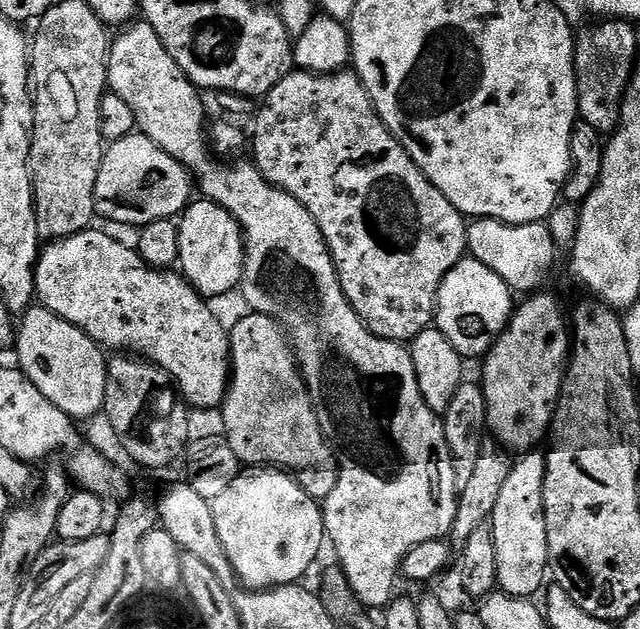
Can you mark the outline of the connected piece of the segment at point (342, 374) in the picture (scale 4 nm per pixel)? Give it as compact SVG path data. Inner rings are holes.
M144 19L122 28L118 33L121 34L118 37L116 34L115 40L109 47L107 62L109 71L108 88L115 95L119 95L119 99L124 99L130 105L131 111L135 111L139 132L147 135L147 139L151 139L151 143L155 143L163 151L167 151L167 155L171 155L171 159L183 163L183 167L189 170L195 178L195 185L200 196L204 200L214 201L219 207L223 207L241 224L241 231L245 238L245 270L241 276L239 293L245 296L245 301L249 304L248 308L252 312L267 315L281 326L296 356L301 378L305 380L305 388L308 389L310 398L312 398L313 411L319 419L321 434L325 436L329 448L333 450L333 456L337 458L335 491L331 491L331 495L325 497L321 511L325 520L325 535L328 544L330 546L333 544L333 549L337 552L338 559L341 560L338 561L339 567L347 575L349 586L357 592L357 598L361 600L361 604L365 606L366 610L384 610L389 602L394 600L393 584L399 581L399 570L407 551L411 551L411 547L419 547L419 543L448 538L453 532L453 524L457 514L459 482L455 475L453 456L449 453L447 447L445 422L438 414L431 411L431 407L427 407L427 399L423 399L423 391L419 391L419 379L415 379L415 365L408 348L400 341L388 341L372 333L366 326L364 319L355 311L355 307L351 307L347 295L343 295L343 287L337 278L337 268L333 265L333 257L329 253L329 248L325 245L323 235L319 231L311 211L307 211L307 207L303 207L303 203L299 203L299 199L295 199L287 191L272 185L257 170L256 164L228 165L225 162L228 160L222 159L214 152L211 148L210 138L207 136L207 125L205 129L205 105L201 102L202 94L197 86L191 84L187 79L187 75L181 70L179 63L175 63L175 59L171 59L167 47L163 47L159 35L155 35L153 28Z

